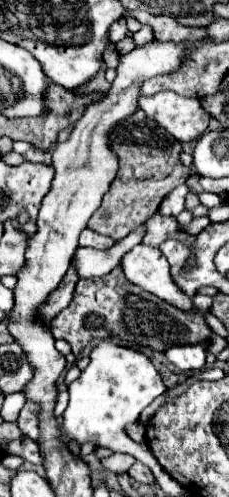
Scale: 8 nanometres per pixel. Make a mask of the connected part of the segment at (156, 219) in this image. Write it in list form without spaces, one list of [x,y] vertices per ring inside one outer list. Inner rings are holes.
[[[155,213],[145,223],[147,223],[147,235],[145,235],[143,243],[149,247],[159,247],[165,239],[177,239],[187,245],[191,245],[195,241],[195,237],[189,237],[179,231],[179,223],[173,217],[163,217],[163,215]]]

